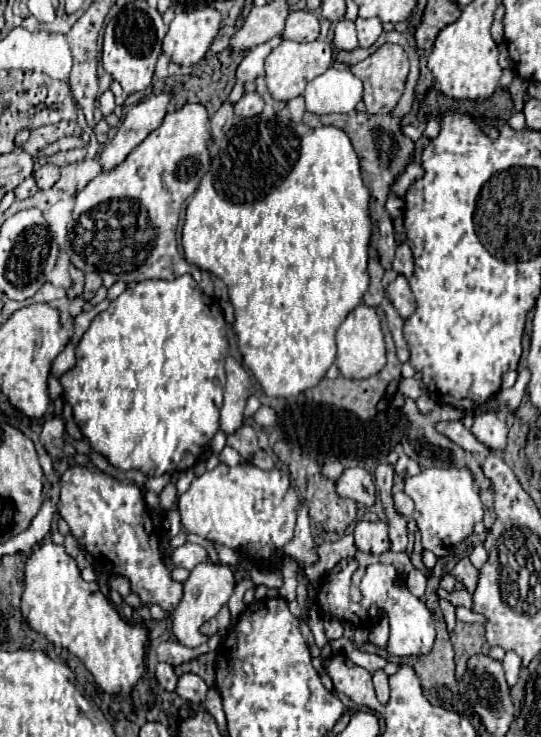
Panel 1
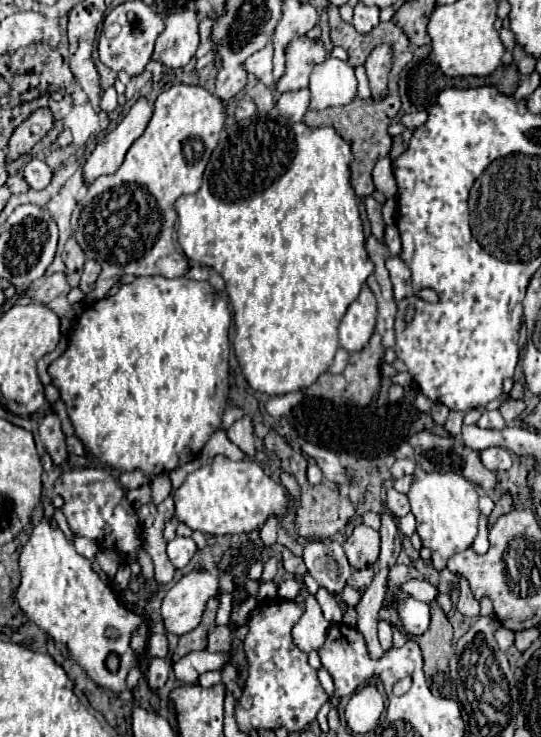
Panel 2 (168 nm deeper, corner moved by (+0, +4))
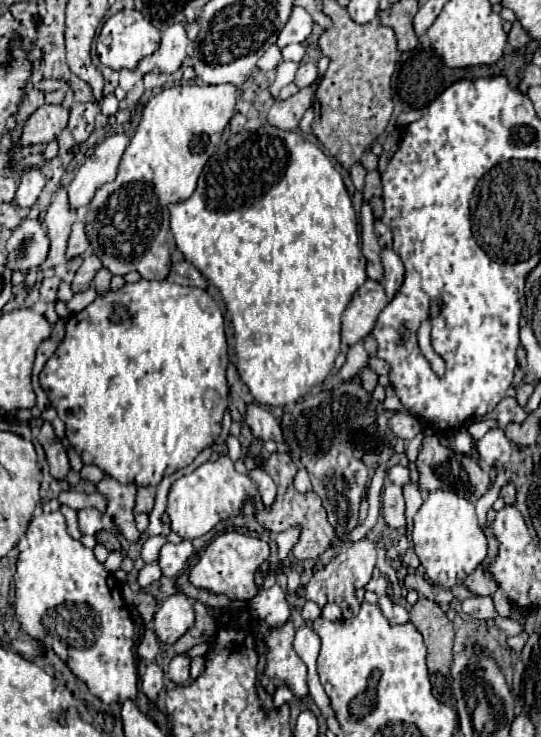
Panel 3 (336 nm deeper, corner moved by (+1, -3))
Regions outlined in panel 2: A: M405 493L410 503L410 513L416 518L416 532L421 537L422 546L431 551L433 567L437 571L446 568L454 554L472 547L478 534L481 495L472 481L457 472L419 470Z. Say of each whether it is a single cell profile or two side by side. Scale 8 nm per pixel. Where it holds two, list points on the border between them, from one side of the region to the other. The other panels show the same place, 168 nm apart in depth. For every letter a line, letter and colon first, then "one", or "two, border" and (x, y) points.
A: one

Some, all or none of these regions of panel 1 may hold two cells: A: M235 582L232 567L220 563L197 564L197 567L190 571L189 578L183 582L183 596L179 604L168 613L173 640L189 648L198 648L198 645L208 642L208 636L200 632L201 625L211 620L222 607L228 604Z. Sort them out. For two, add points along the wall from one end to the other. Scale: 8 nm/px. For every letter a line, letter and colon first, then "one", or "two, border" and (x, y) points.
A: one

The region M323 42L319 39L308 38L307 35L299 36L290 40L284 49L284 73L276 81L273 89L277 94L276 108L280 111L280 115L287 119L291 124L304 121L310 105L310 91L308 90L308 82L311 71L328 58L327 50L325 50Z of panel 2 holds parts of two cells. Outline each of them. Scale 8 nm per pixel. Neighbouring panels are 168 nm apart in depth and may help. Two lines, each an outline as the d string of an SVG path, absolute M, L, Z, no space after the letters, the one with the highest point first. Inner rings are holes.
M307 35L290 40L284 49L284 73L276 81L275 94L308 88L311 71L328 58L323 42Z
M308 88L281 93L276 99L276 108L280 111L280 115L291 124L304 121L304 114L309 109L309 105L310 91Z

